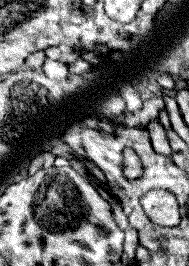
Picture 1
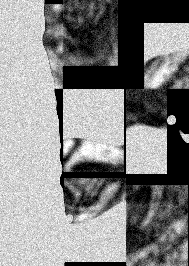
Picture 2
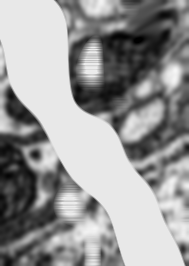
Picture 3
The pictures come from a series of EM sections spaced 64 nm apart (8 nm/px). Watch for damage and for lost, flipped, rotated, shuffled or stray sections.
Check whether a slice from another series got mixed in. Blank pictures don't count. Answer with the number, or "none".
1

